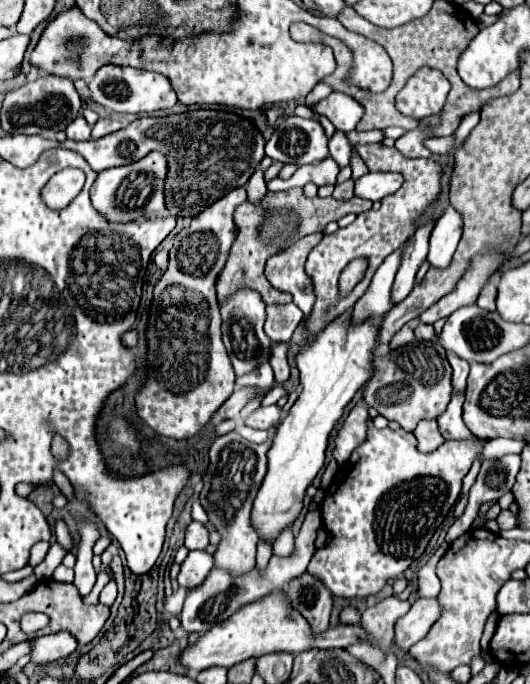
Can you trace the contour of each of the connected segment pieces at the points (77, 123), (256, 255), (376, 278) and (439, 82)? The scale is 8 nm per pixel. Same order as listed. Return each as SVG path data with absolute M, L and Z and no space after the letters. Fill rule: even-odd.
M79 115L65 131L67 131L67 137L75 139L75 141L87 141L87 139L91 139L91 127L85 121L83 115Z
M289 189L285 193L281 191L281 193L273 193L273 195L269 193L269 197L265 201L261 201L261 205L253 205L253 203L245 201L243 205L237 207L235 223L239 227L239 237L237 237L237 241L233 242L227 265L221 271L219 281L217 281L217 299L219 301L223 301L225 295L229 295L231 291L235 291L239 287L253 287L253 290L261 293L262 299L267 305L273 305L273 303L283 305L283 303L292 302L292 296L289 293L277 291L267 281L264 274L265 261L273 253L293 245L297 239L311 235L315 231L323 231L327 223L339 221L347 213L355 213L355 215L365 213L373 205L371 201L365 201L359 197L353 197L351 201L335 201L333 197L307 199L303 195L303 189Z
M403 243L397 251L393 251L383 261L383 265L373 275L373 281L367 293L355 303L353 317L357 317L357 321L361 321L361 317L381 317L393 307L391 305L391 285L393 285L395 273L401 263L401 249L405 249L405 245L407 243Z
M421 67L397 93L395 105L403 115L421 119L439 113L445 105L447 93L449 81L443 77L443 73L431 67Z

